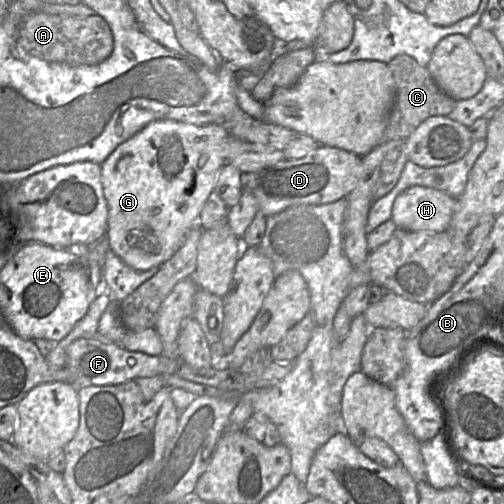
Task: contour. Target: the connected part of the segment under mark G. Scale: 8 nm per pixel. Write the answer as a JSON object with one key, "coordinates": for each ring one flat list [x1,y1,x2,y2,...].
{"coordinates":[[167,119,157,120,149,123,131,138,118,145,101,164,101,182,108,206,107,235,110,248,124,263,135,270,146,271,154,267,159,267,170,259,183,245,189,231,198,223,202,208,213,190,219,171,227,164,229,158,229,144,232,139,233,137,221,124,193,125]]}

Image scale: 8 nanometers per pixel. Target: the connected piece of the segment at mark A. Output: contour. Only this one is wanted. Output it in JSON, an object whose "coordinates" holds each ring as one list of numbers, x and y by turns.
{"coordinates":[[34,13,23,18,18,31,17,49,48,62,71,66,96,65,113,51,113,36,108,24,99,15,71,17]]}

